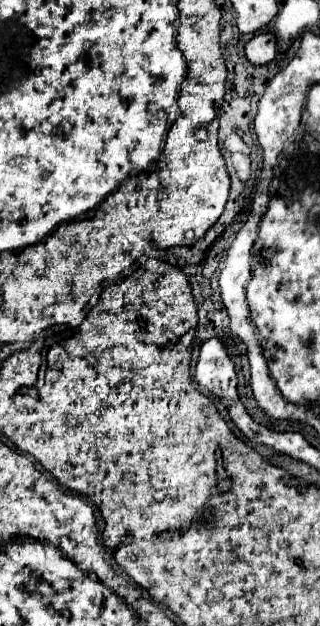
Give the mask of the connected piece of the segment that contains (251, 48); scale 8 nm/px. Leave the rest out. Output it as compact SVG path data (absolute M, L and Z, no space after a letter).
M256 34L252 40L246 42L244 50L250 64L254 66L266 64L276 56L276 38L274 34Z

